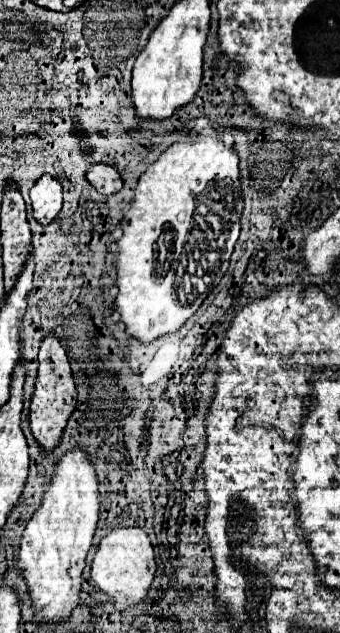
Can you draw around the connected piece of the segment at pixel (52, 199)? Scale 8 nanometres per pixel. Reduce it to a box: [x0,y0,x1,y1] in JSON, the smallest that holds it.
[31,174,63,224]

